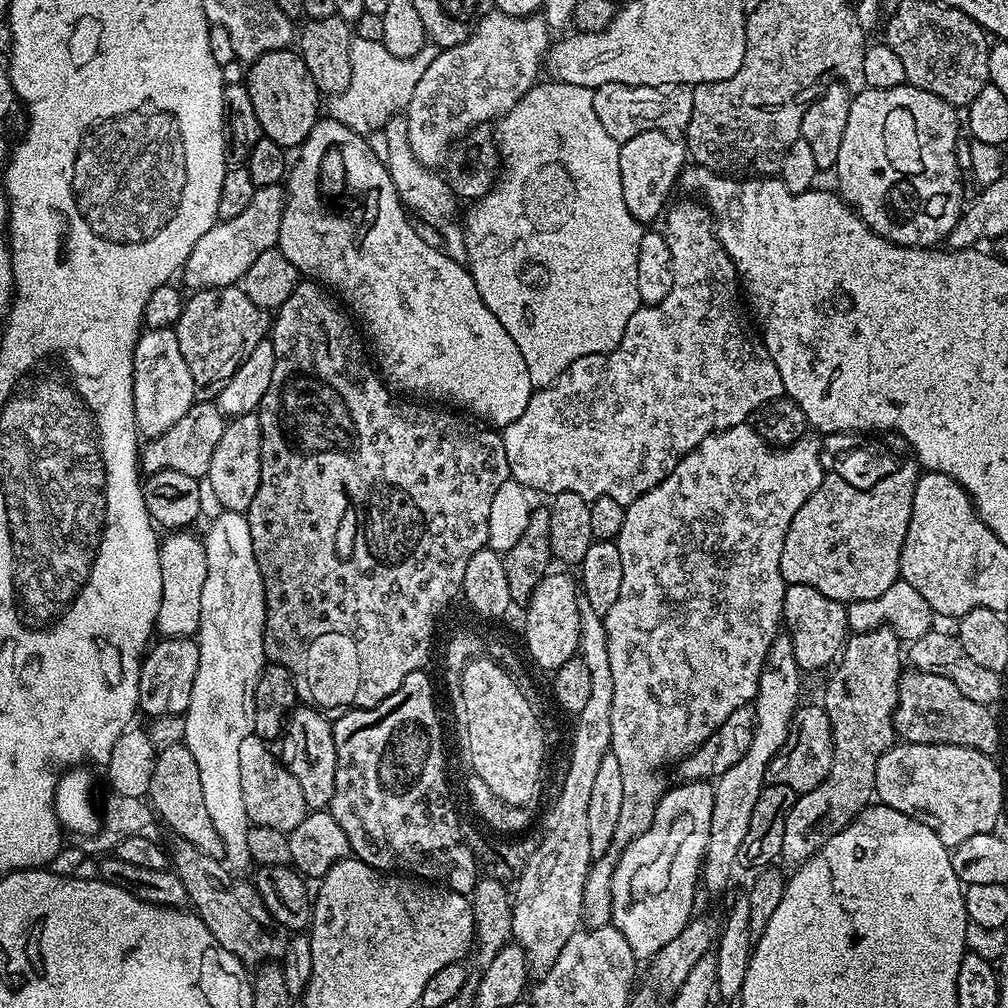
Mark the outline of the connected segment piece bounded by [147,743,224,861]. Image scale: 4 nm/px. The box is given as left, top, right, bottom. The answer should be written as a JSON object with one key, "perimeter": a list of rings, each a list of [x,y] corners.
{"perimeter":[[[175,744],[157,751],[154,762],[154,774],[150,774],[150,790],[147,794],[152,811],[173,832],[173,837],[190,842],[203,856],[223,861],[224,847],[222,838],[218,838],[218,830],[214,830],[214,822],[210,822],[210,814],[206,811],[206,801],[202,794],[202,782],[198,775],[198,766],[194,762],[194,754],[183,744]]]}

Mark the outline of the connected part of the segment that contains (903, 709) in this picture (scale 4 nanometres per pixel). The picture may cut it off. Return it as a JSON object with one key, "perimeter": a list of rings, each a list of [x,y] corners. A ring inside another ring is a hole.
{"perimeter":[[[908,670],[901,675],[898,700],[892,715],[897,737],[906,744],[953,744],[992,756],[1000,748],[1000,728],[992,717],[993,709],[966,698],[950,678]]]}

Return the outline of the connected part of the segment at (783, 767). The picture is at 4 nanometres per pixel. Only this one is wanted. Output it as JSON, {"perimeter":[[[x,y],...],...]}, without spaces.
{"perimeter":[[[819,703],[806,704],[797,707],[792,721],[788,724],[786,742],[772,757],[764,775],[767,783],[785,784],[793,788],[797,794],[814,790],[814,786],[824,781],[826,774],[830,774],[830,762],[832,761],[830,718]]]}

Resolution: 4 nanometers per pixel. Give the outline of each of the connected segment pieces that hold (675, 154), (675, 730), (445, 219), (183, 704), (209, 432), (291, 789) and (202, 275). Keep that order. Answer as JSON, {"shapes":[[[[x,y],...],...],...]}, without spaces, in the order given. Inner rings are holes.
{"shapes":[[[[646,130],[621,143],[618,170],[622,174],[622,198],[626,202],[626,210],[634,214],[638,223],[648,226],[651,225],[651,220],[661,219],[669,203],[668,195],[671,194],[672,187],[674,189],[677,187],[685,164],[685,141],[667,132]]],[[[747,423],[739,424],[707,436],[695,450],[680,459],[678,466],[674,466],[674,470],[670,470],[670,474],[666,474],[658,486],[625,507],[622,530],[615,539],[618,554],[622,554],[622,587],[614,606],[610,606],[602,618],[610,646],[610,674],[614,677],[614,702],[610,706],[610,755],[618,758],[618,767],[622,769],[622,810],[618,813],[618,828],[614,830],[613,849],[624,849],[634,837],[641,836],[648,829],[650,822],[654,822],[654,810],[666,791],[666,783],[656,771],[663,764],[675,765],[681,758],[691,754],[695,748],[702,746],[702,742],[706,742],[706,738],[710,738],[710,734],[714,734],[714,730],[718,730],[718,726],[722,726],[722,722],[726,722],[726,718],[730,718],[730,714],[734,714],[734,710],[755,701],[760,675],[764,673],[764,665],[768,662],[768,651],[782,628],[786,587],[780,569],[782,542],[786,542],[786,530],[790,530],[794,514],[802,510],[802,502],[806,502],[806,498],[810,498],[810,494],[822,486],[826,468],[820,456],[821,441],[811,440],[811,435],[806,434],[801,440],[775,448],[758,435],[755,427]]],[[[400,114],[390,117],[384,124],[382,135],[384,135],[382,156],[388,165],[390,180],[394,182],[394,190],[398,190],[401,204],[419,223],[428,223],[441,232],[442,247],[450,258],[461,262],[467,261],[464,226],[458,216],[456,220],[458,197],[439,171],[424,167],[418,162],[418,158],[414,158],[414,150],[410,150],[407,119]]],[[[169,636],[157,639],[140,662],[139,711],[145,712],[148,718],[183,716],[190,706],[190,690],[194,690],[194,674],[198,674],[199,653],[200,645],[193,637]]],[[[197,402],[192,409],[178,422],[167,425],[161,436],[143,445],[140,454],[140,466],[145,473],[151,474],[162,470],[179,470],[181,474],[190,474],[190,478],[203,481],[210,470],[210,458],[214,454],[214,446],[218,446],[219,439],[224,433],[226,417],[215,403]]],[[[255,734],[247,736],[238,749],[238,766],[242,769],[242,802],[246,802],[246,814],[249,821],[257,828],[269,828],[282,833],[289,833],[302,822],[310,809],[298,786],[298,778],[280,763],[277,753],[272,752],[267,743]]],[[[283,183],[262,186],[256,189],[250,206],[238,214],[238,218],[221,220],[190,250],[190,258],[186,258],[182,269],[183,287],[188,290],[202,288],[231,288],[243,281],[246,270],[263,254],[271,252],[280,243],[280,227],[284,217],[286,188]]]]}

